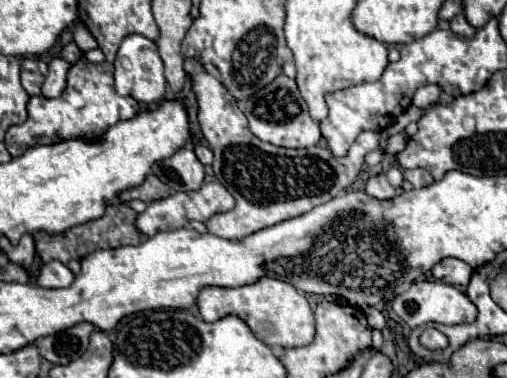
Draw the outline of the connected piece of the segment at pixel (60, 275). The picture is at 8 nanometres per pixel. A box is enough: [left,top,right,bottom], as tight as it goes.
[37,261,75,289]

